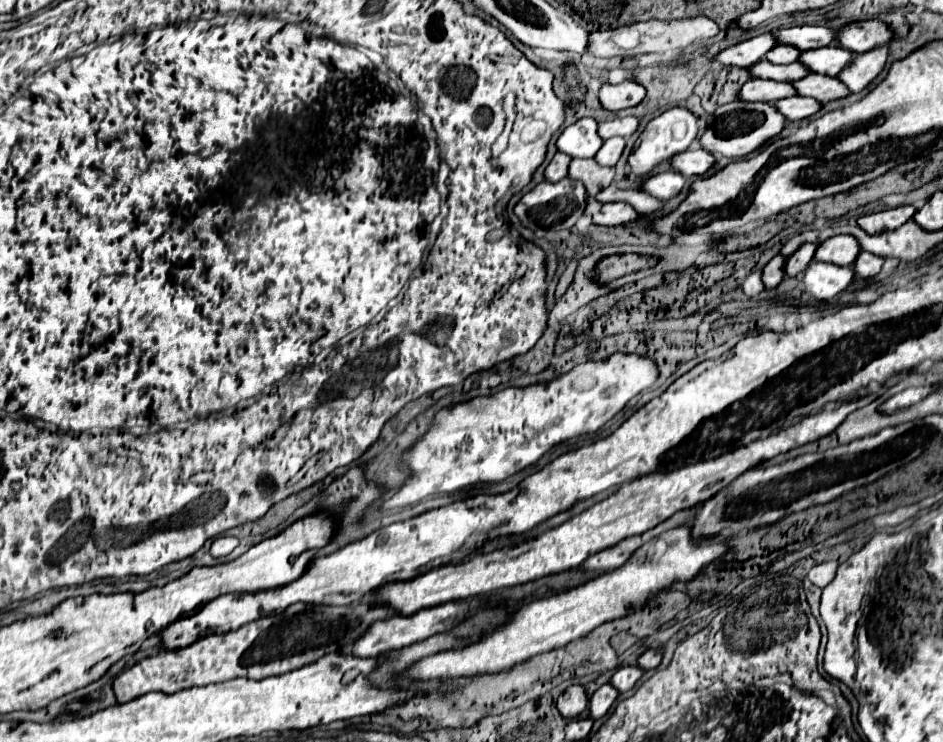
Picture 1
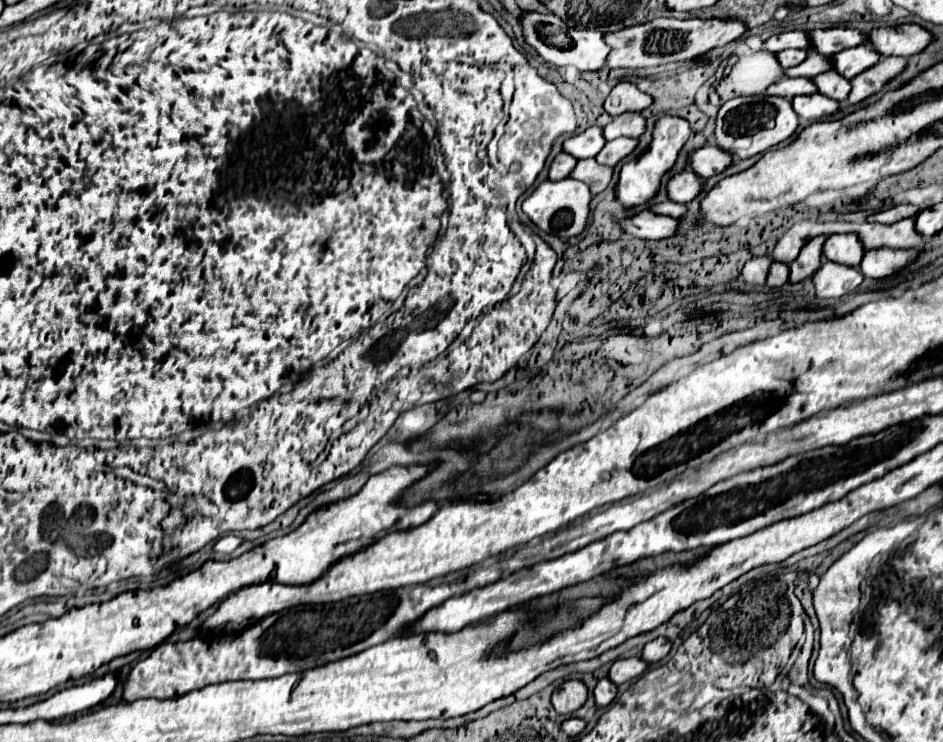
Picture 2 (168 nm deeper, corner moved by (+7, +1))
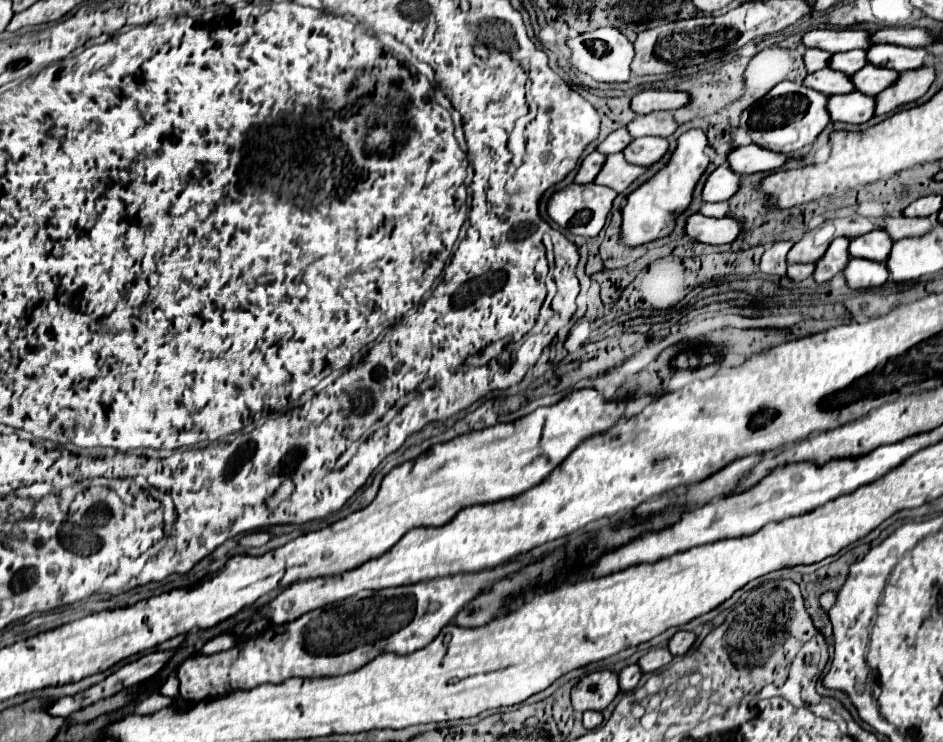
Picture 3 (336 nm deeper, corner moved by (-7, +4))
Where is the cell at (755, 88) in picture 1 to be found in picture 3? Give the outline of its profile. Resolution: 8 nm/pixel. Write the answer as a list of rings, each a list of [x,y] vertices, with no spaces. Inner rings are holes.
[[[820,69],[820,71],[816,71],[816,73],[810,73],[810,75],[806,75],[806,79],[804,79],[804,85],[806,87],[818,87],[818,91],[820,93],[824,93],[824,95],[844,95],[844,93],[848,93],[848,91],[854,91],[854,85],[852,85],[852,81],[850,81],[850,77],[848,75],[844,75],[844,73],[836,73],[836,71],[832,71],[832,69]]]

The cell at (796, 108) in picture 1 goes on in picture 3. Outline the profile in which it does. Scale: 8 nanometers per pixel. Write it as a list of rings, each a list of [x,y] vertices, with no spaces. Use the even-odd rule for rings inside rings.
[[[852,91],[846,95],[832,95],[826,103],[826,109],[832,121],[856,123],[856,125],[868,121],[874,113],[872,97],[858,91]]]

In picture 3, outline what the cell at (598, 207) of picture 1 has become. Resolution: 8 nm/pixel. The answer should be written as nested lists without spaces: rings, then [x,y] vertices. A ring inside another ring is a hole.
[[[694,213],[686,219],[684,233],[690,239],[710,243],[710,245],[720,245],[720,243],[734,241],[738,237],[740,229],[742,229],[742,225],[732,217],[714,219],[714,217],[704,217],[700,213]]]

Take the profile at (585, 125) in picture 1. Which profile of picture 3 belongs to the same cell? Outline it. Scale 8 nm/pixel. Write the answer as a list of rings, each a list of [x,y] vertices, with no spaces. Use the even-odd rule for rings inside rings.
[[[622,127],[622,129],[616,129],[614,133],[610,133],[600,145],[598,145],[598,151],[608,155],[608,153],[618,153],[622,151],[628,143],[632,141],[632,137],[628,135],[628,131]]]

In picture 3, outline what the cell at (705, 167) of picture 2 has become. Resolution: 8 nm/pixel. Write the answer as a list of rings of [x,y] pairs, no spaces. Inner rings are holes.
[[[742,145],[734,147],[728,153],[728,165],[738,175],[748,175],[756,171],[774,171],[786,161],[786,155],[772,153],[768,149],[756,145]]]

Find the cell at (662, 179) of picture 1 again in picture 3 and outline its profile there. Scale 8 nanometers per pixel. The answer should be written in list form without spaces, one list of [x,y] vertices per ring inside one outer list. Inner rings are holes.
[[[720,165],[714,169],[702,189],[702,201],[726,201],[738,189],[738,175],[728,169],[728,165]]]

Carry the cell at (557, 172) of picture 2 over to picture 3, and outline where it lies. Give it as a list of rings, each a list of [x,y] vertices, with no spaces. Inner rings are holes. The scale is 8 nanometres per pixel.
[[[592,151],[588,157],[584,157],[584,161],[574,177],[574,183],[592,183],[596,173],[600,171],[600,165],[604,165],[604,155],[598,151]]]

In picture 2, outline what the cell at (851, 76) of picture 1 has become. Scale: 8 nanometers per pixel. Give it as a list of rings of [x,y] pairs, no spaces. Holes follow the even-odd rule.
[[[888,56],[882,58],[874,68],[858,74],[856,78],[852,78],[852,92],[848,96],[848,104],[860,104],[862,100],[866,100],[872,94],[878,94],[890,80],[894,80],[896,76],[900,76],[906,70],[908,60],[906,58],[896,58],[896,56]]]

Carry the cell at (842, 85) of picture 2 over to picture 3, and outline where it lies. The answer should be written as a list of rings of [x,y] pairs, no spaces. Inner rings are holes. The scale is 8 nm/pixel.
[[[864,65],[850,79],[852,79],[856,91],[874,97],[876,93],[880,93],[880,89],[886,89],[888,85],[892,85],[892,81],[896,81],[896,77],[898,77],[898,73],[892,69]]]

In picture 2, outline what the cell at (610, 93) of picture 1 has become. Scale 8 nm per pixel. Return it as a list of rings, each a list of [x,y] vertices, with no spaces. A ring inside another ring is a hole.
[[[618,82],[608,100],[604,102],[604,108],[610,116],[620,116],[624,112],[642,112],[652,104],[652,96],[640,92],[634,84],[630,82]],[[630,108],[642,108],[642,110],[630,110]]]

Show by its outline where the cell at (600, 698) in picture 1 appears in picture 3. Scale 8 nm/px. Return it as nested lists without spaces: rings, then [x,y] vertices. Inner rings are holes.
[[[628,665],[626,669],[620,671],[618,677],[620,677],[620,691],[622,693],[628,693],[628,691],[632,691],[638,685],[642,673],[640,673],[640,667],[638,665]]]

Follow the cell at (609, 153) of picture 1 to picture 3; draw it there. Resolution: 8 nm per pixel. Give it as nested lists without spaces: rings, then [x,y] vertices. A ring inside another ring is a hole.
[[[640,137],[634,139],[622,153],[628,163],[648,167],[656,163],[668,149],[668,141],[664,137]]]

